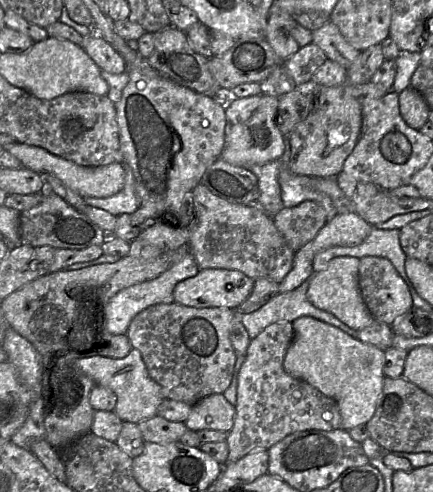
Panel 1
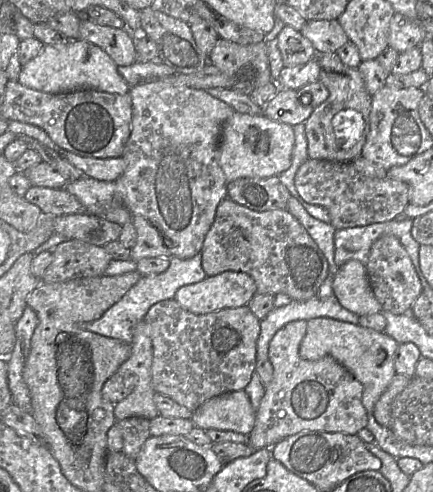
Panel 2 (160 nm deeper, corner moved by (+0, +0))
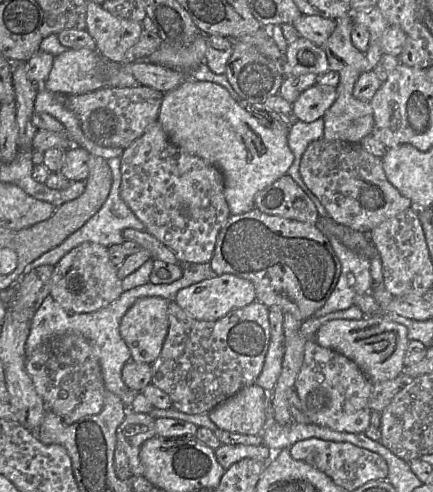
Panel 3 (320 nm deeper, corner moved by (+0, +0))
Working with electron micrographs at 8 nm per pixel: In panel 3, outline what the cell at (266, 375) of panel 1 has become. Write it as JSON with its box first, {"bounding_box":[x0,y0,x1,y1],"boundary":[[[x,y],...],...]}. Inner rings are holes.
{"bounding_box":[295,339,373,433],"boundary":[[[307,339],[304,361],[295,381],[295,391],[301,402],[301,410],[311,424],[338,432],[364,433],[370,425],[369,398],[373,383],[365,373],[344,355],[319,346]]]}

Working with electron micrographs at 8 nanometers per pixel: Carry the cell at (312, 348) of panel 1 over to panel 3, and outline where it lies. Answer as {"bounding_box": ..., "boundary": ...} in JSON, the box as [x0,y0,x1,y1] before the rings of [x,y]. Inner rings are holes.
{"bounding_box":[315,315,409,382],"boundary":[[[383,315],[360,320],[332,320],[324,323],[315,335],[316,343],[334,350],[352,360],[371,380],[383,382],[400,376],[404,369],[404,356],[409,343],[407,328]]]}

